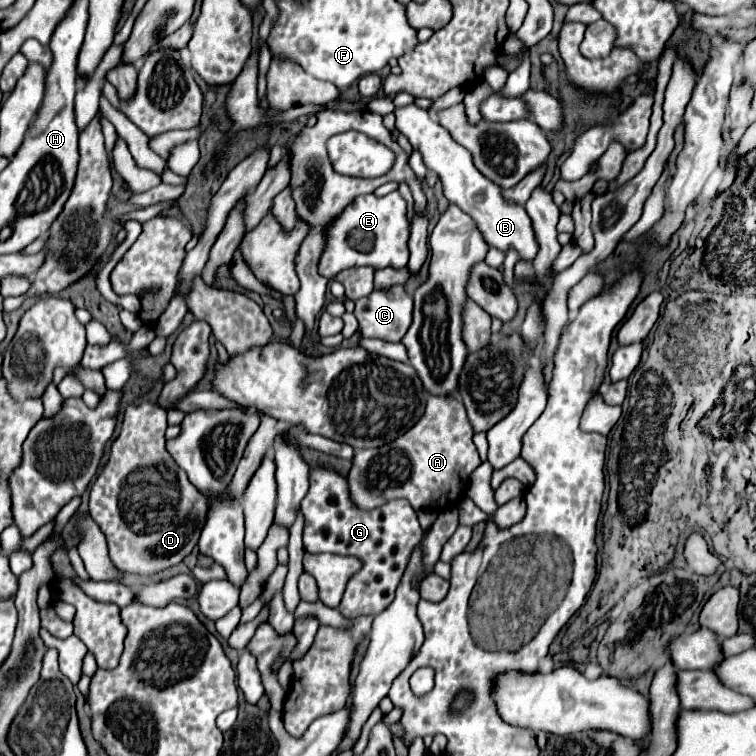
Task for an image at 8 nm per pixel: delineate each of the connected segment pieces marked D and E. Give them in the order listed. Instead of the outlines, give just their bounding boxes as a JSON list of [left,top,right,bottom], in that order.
[[88,402,208,576],[320,192,408,278]]

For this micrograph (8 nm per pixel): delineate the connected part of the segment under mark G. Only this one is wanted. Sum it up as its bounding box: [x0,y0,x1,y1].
[300,466,424,620]

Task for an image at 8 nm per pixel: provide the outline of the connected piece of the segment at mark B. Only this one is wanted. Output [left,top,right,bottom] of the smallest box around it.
[394,104,536,262]

